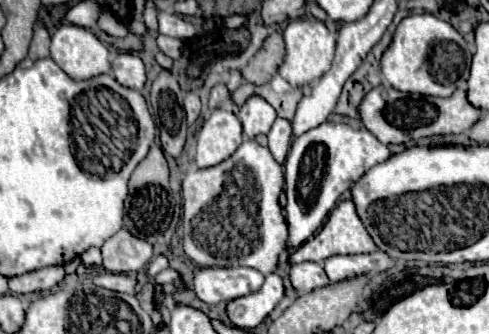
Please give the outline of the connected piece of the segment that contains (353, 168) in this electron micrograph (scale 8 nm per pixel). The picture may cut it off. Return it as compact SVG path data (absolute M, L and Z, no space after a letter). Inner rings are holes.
M324 123L292 141L290 153L284 161L286 177L286 221L288 221L288 247L302 245L314 235L328 213L336 207L342 191L350 189L370 167L384 163L390 149L376 141L368 129L354 129L348 123Z

